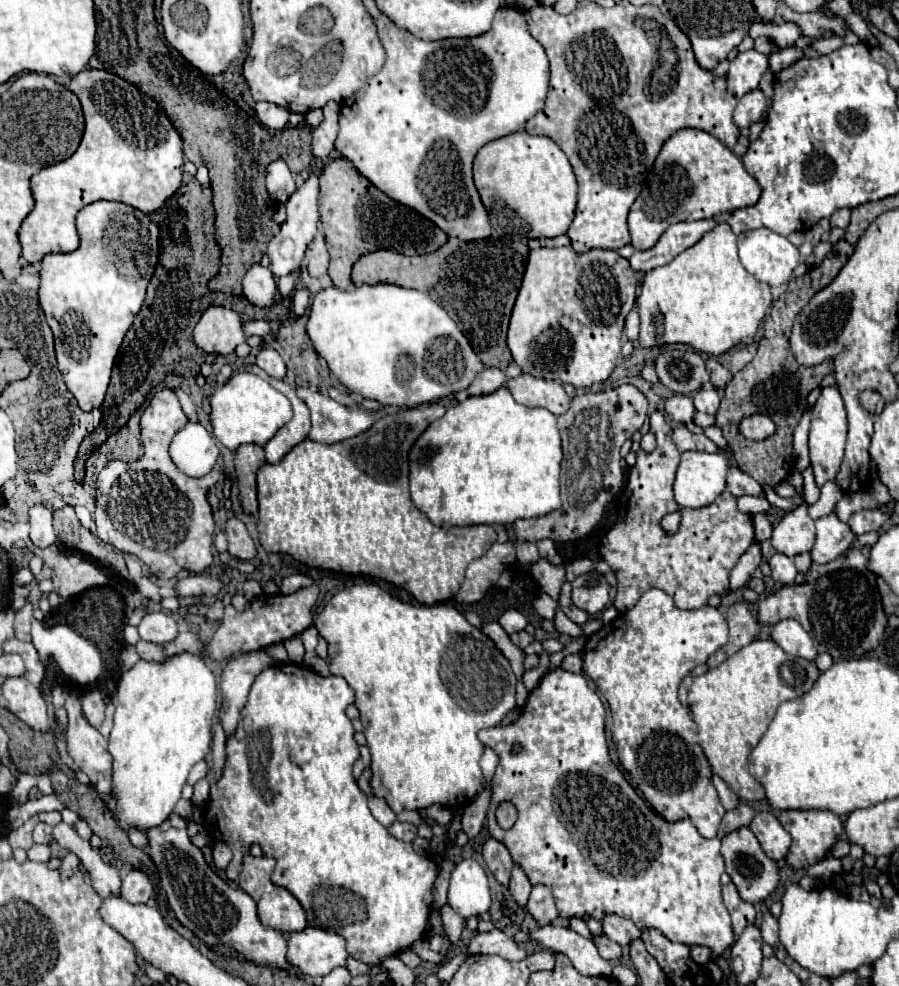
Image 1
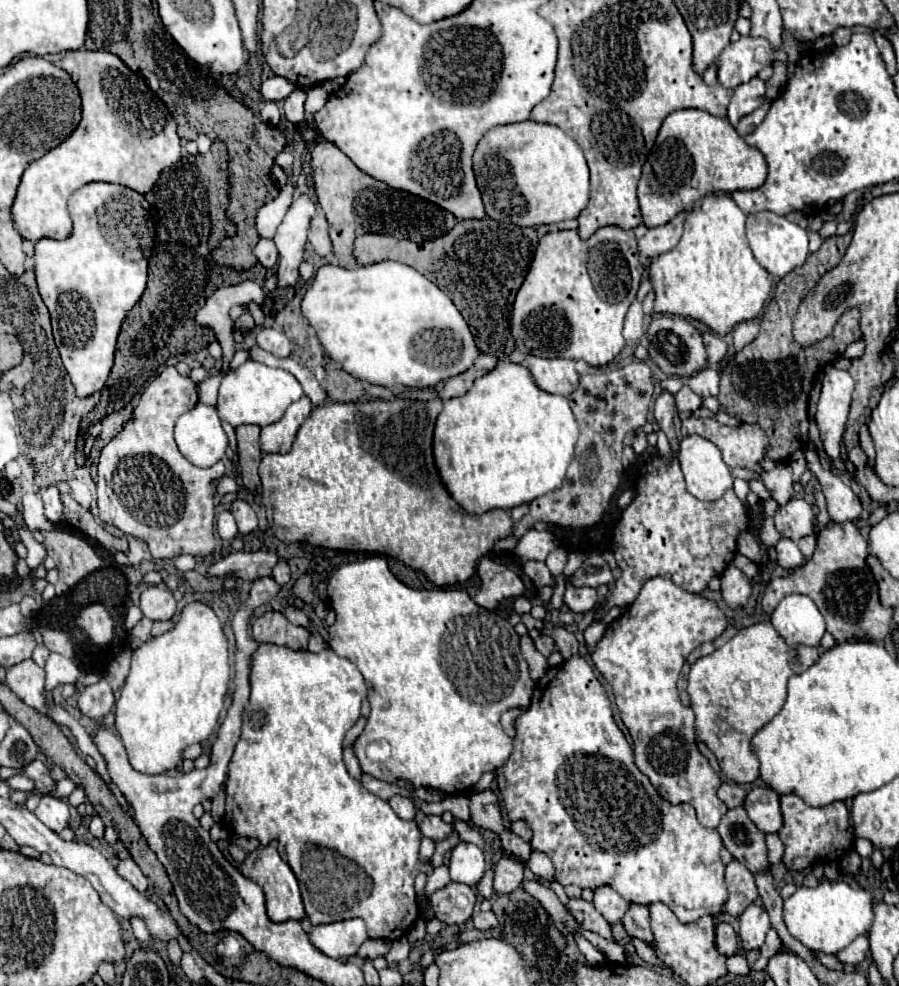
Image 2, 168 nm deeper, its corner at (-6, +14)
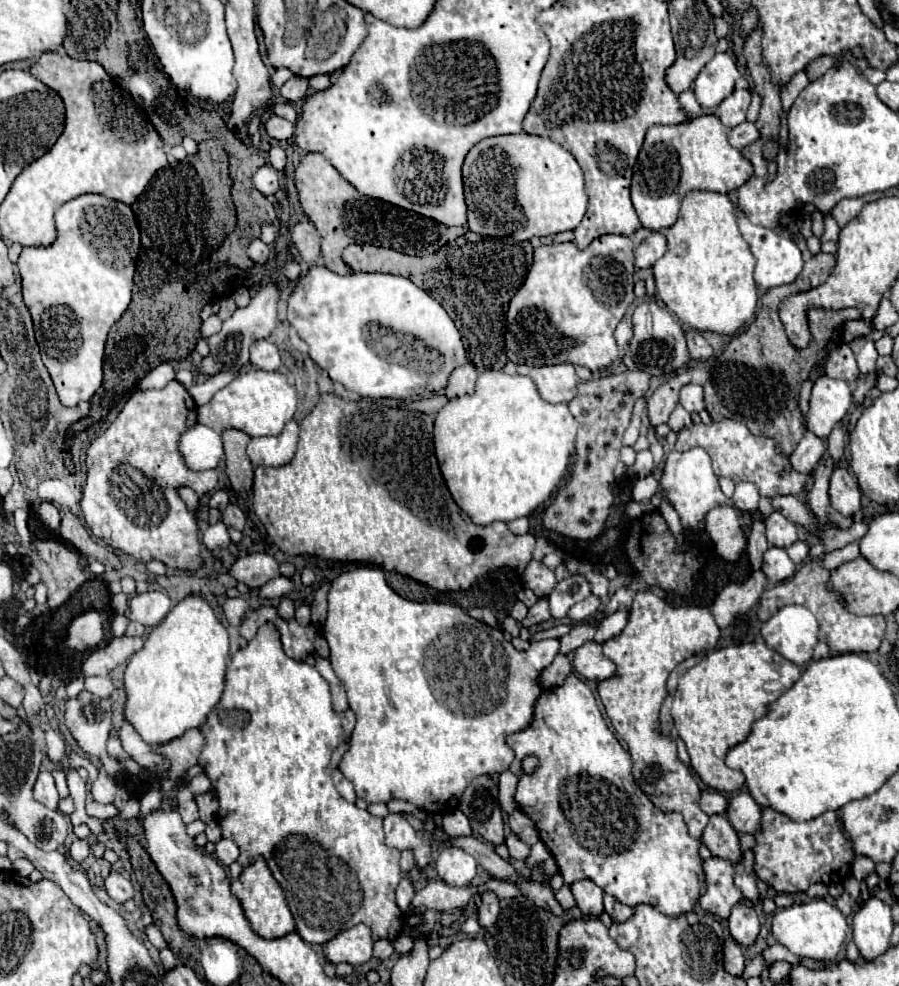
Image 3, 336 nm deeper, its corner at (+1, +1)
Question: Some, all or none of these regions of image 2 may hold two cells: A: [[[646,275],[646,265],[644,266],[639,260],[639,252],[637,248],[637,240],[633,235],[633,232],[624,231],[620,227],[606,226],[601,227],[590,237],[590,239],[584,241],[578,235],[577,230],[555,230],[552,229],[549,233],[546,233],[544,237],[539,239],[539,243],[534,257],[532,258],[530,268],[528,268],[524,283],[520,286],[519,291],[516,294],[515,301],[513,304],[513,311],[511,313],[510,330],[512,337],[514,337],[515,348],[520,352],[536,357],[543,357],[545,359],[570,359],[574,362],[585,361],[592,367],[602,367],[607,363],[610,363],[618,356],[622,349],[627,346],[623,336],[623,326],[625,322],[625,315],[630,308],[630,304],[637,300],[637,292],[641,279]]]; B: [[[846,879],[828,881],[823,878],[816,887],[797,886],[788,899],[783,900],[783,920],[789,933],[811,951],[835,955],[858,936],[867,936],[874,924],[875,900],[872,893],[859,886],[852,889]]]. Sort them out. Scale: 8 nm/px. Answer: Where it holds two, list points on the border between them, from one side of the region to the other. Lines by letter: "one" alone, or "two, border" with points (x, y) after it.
A: one
B: one

